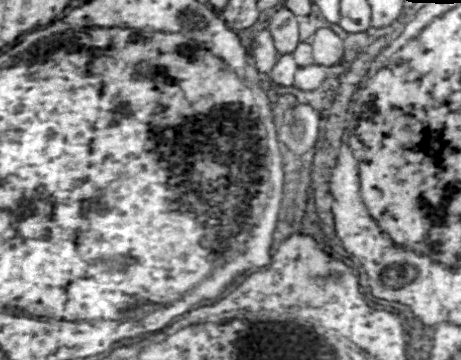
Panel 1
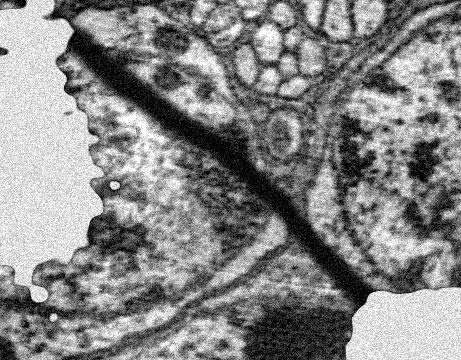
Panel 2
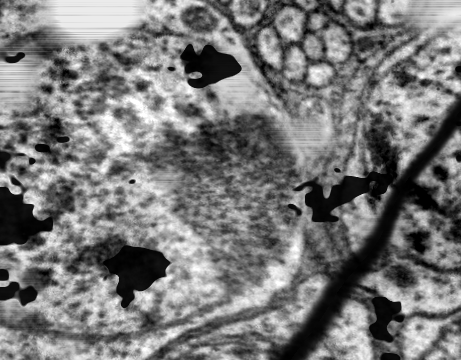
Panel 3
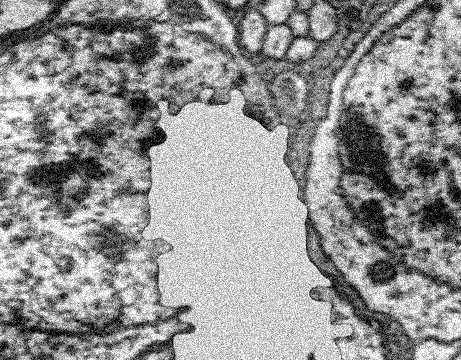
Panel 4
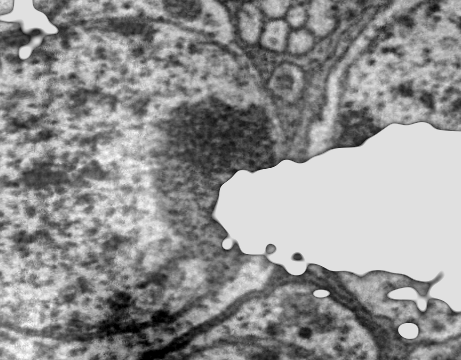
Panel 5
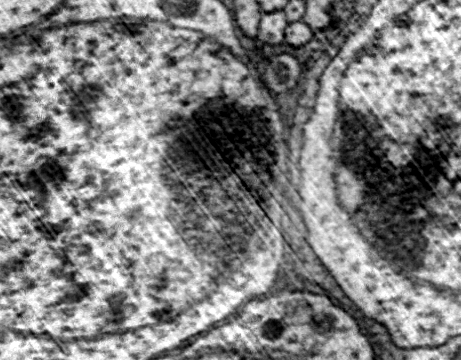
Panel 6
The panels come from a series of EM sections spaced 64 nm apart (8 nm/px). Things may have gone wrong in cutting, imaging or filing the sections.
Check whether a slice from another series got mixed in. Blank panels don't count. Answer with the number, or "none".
none

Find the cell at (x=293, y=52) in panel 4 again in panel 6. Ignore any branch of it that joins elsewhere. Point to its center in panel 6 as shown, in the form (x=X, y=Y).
(x=298, y=35)

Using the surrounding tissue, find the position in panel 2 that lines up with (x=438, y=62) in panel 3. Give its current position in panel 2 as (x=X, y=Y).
(x=405, y=64)

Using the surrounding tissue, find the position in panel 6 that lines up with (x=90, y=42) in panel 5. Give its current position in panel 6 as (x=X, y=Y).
(x=90, y=42)

